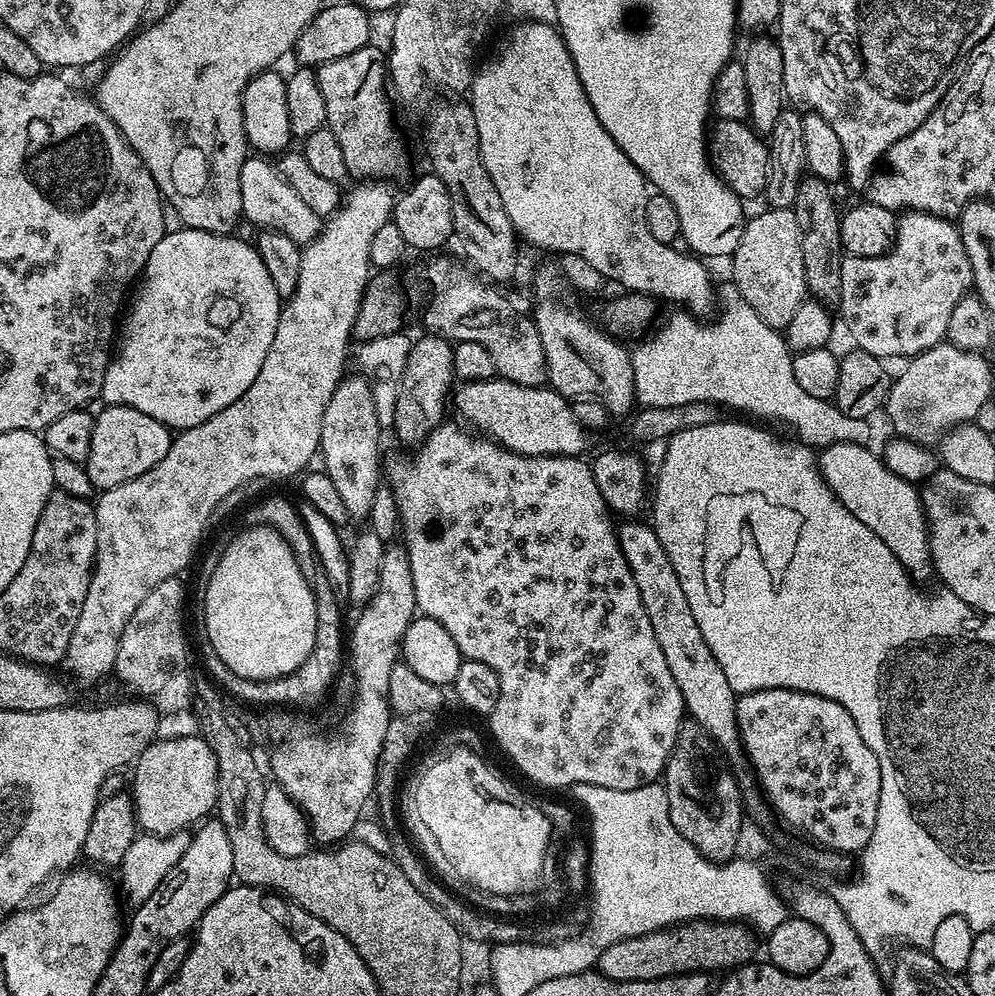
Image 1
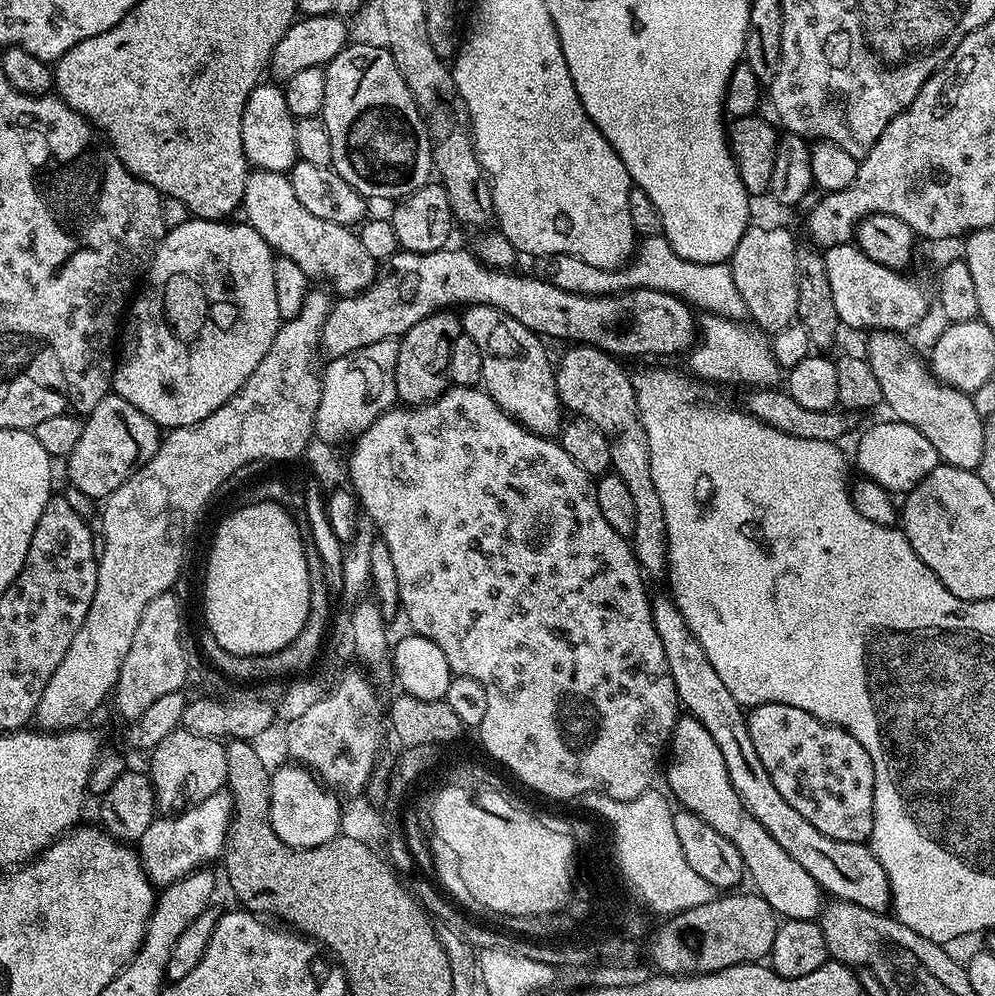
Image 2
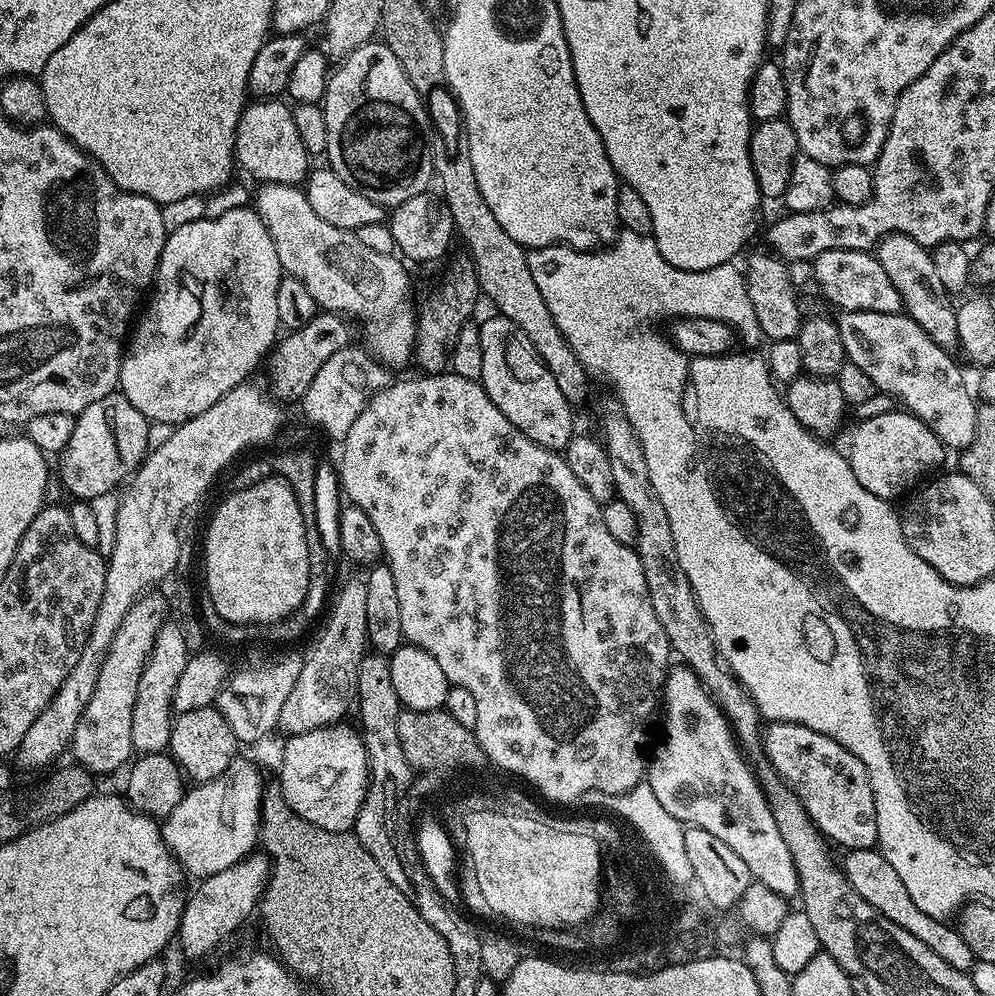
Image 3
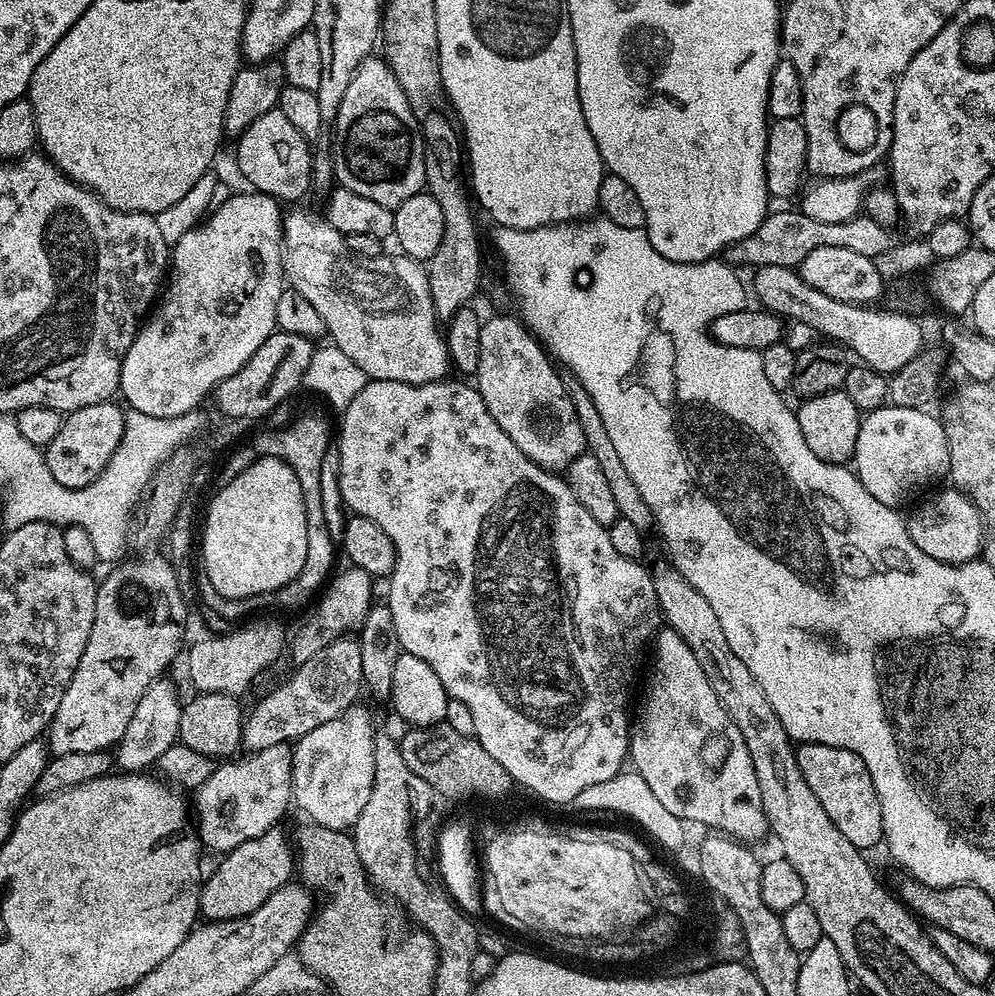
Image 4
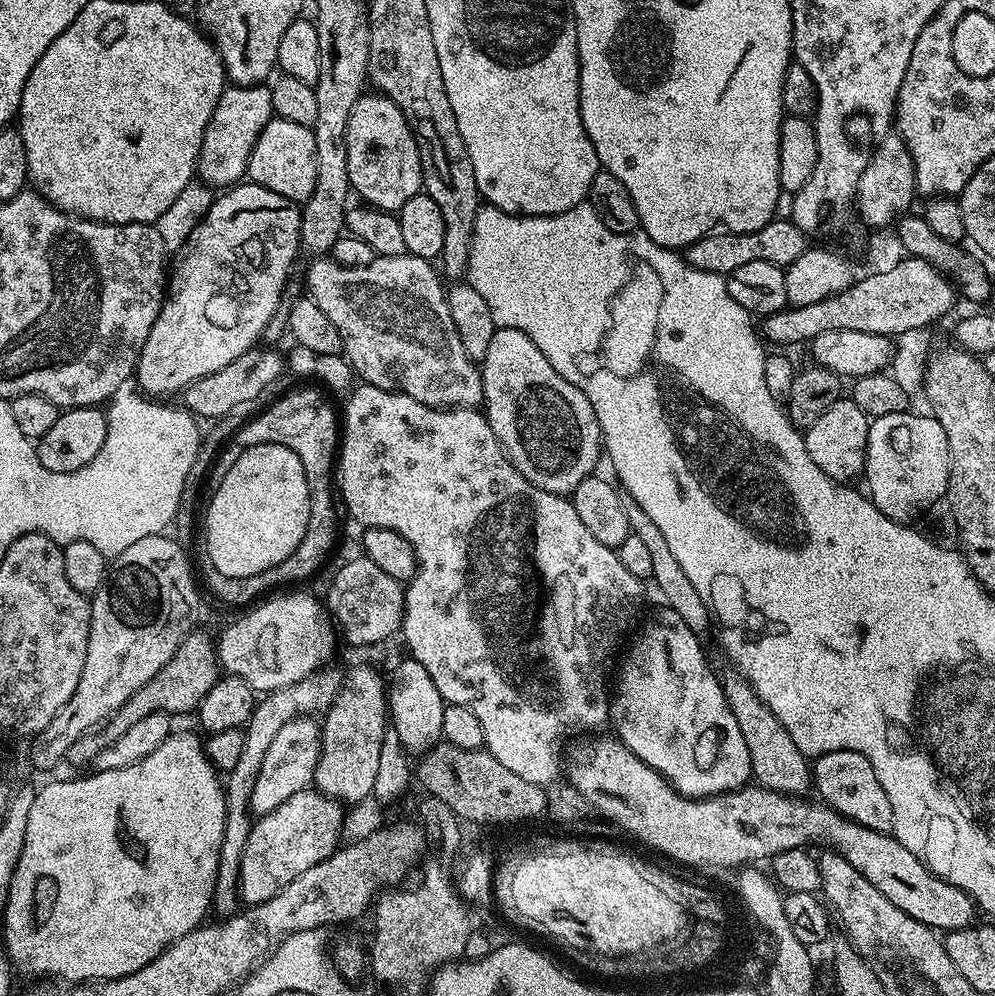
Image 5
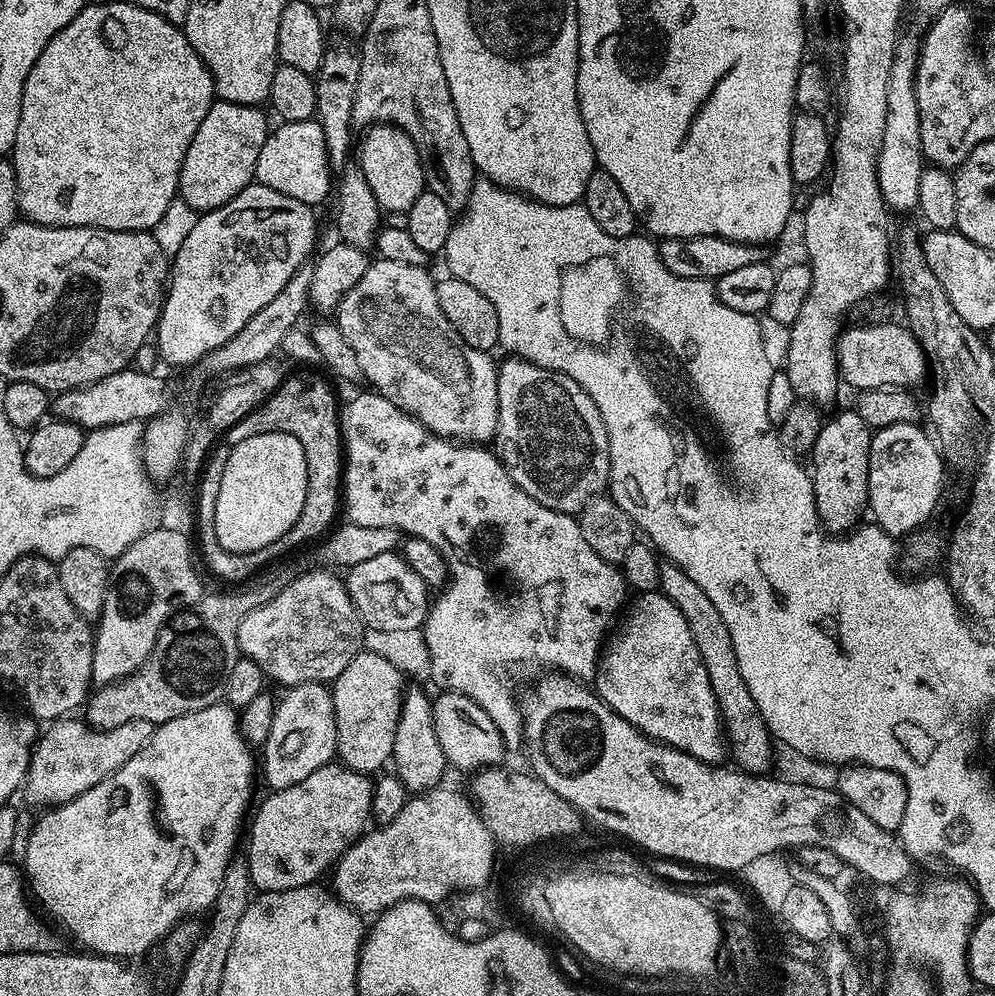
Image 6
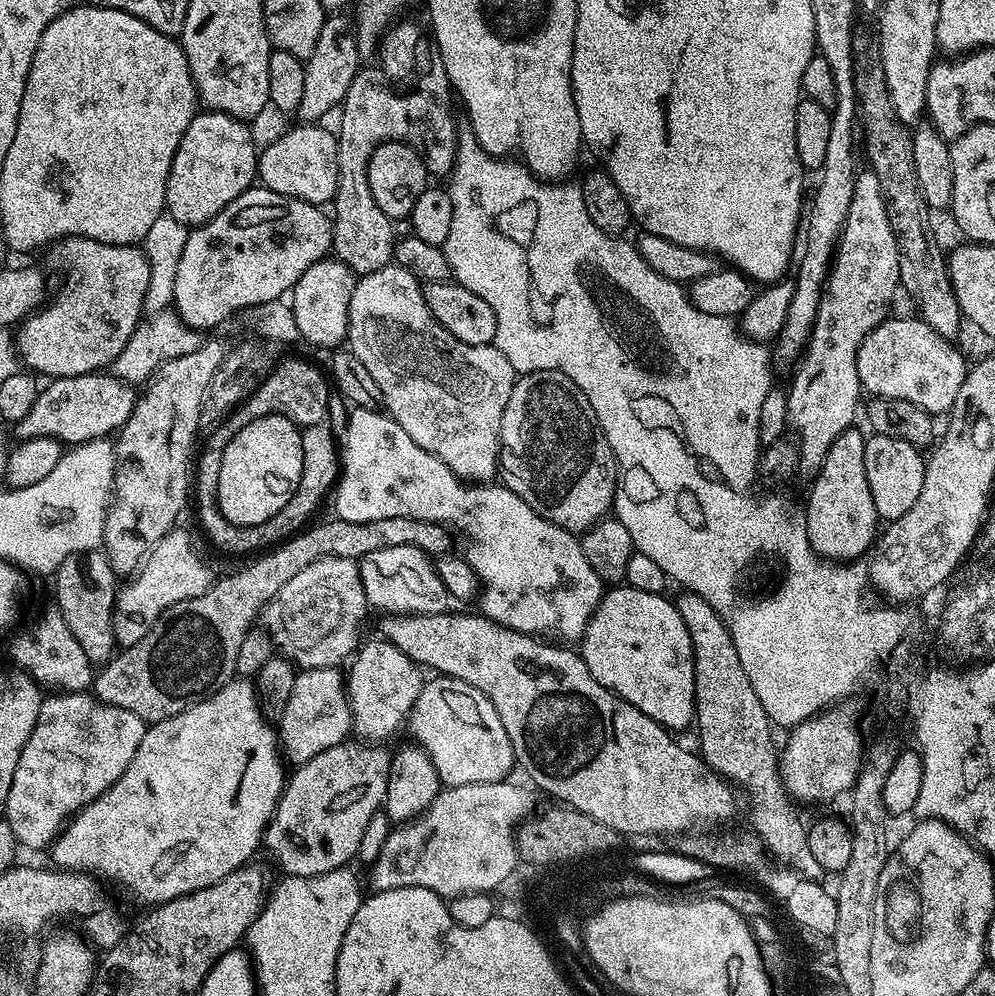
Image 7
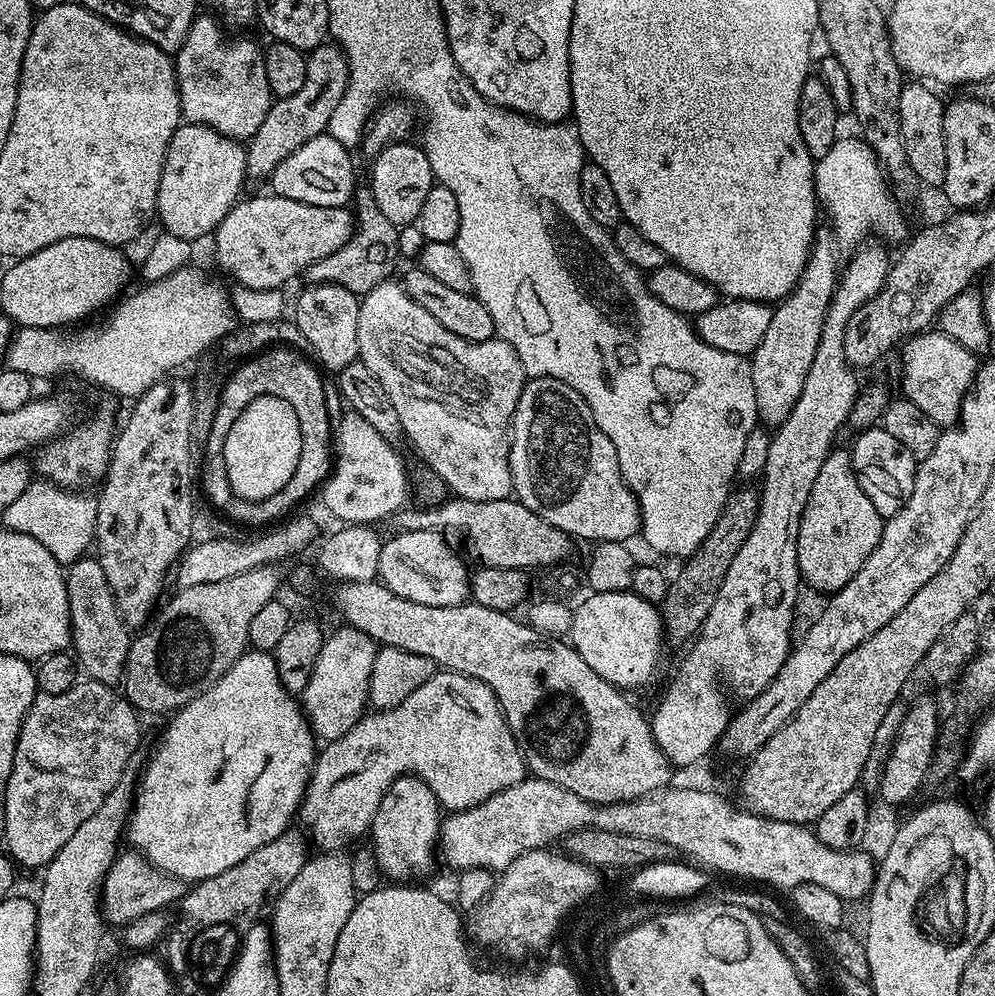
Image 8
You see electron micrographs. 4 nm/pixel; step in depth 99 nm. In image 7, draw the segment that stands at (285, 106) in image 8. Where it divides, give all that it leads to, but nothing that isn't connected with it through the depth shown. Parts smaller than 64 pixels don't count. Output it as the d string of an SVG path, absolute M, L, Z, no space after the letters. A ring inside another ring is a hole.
M332 14L325 19L318 46L314 46L314 54L310 54L305 63L305 93L295 111L297 117L301 116L301 121L320 122L331 108L339 109L350 90L350 82L354 82L356 73L362 67L360 43L356 40L356 21L351 15L344 15L348 14Z

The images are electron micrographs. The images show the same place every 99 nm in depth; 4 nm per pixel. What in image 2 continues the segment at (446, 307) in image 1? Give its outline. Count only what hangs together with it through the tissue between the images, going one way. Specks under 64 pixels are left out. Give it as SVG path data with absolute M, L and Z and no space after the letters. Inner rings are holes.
M473 304L462 312L462 328L467 336L478 342L484 355L484 374L490 381L500 380L498 403L502 411L517 420L537 436L555 437L562 427L562 405L556 389L553 361L548 361L545 341L531 332L522 322L499 312L489 304Z

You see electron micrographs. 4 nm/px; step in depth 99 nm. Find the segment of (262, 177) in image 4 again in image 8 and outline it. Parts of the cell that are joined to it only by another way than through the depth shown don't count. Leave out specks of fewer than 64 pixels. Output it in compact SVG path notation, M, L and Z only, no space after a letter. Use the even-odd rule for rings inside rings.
M323 135L310 138L294 154L290 154L270 173L271 191L294 202L306 202L310 206L343 208L349 203L356 188L356 172L352 169L353 153L333 136Z

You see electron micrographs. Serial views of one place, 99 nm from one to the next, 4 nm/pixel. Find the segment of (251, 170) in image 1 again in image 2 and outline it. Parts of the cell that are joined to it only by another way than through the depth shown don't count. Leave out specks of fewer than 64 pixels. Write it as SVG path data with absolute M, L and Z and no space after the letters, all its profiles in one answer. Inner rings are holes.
M259 170L251 173L253 176L243 181L242 184L242 212L245 212L246 222L272 249L279 255L290 258L299 269L307 274L309 281L324 279L332 283L331 291L341 297L354 296L357 292L364 291L376 281L378 275L378 262L370 258L370 254L362 246L359 235L352 228L338 226L338 222L325 222L315 214L310 214L302 202L294 195L294 186L291 179L282 172L261 172Z

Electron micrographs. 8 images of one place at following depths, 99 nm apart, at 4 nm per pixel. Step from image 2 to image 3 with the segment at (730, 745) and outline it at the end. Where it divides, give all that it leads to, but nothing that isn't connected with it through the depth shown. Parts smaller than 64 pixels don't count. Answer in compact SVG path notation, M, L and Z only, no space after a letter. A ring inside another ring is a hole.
M853 848L845 856L848 856L842 860L842 871L845 878L850 882L850 886L854 886L854 890L859 896L866 898L866 902L870 902L870 906L874 906L874 910L878 910L878 914L886 914L886 918L890 918L890 922L898 922L898 926L902 926L902 930L910 930L910 934L914 934L914 938L918 938L918 942L930 946L930 950L934 950L934 954L938 954L938 958L942 958L942 962L954 966L954 970L971 973L974 957L966 938L962 938L959 927L952 925L951 928L947 919L936 920L930 914L918 910L918 906L914 906L914 898L910 898L906 886L902 886L902 878L898 878L894 866L890 866L890 862L886 862L886 858L879 850Z

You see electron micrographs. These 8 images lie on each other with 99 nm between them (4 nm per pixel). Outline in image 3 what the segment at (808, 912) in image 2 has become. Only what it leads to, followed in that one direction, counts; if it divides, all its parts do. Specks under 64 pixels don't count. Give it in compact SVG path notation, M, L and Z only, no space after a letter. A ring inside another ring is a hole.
M687 666L669 667L668 676L664 679L664 690L662 693L662 712L664 708L664 741L656 748L656 757L649 759L646 764L646 783L654 790L654 798L658 798L658 802L662 802L662 806L666 809L666 814L670 814L674 819L680 821L681 825L691 826L707 830L716 838L722 839L734 854L738 854L738 858L746 863L747 869L750 870L753 879L762 885L769 886L770 890L783 896L784 899L790 900L799 895L800 883L798 882L797 867L794 866L794 860L787 849L786 842L783 841L782 834L779 833L778 822L774 822L774 814L770 810L768 800L764 796L764 791L760 788L760 782L756 779L756 773L750 767L749 761L746 759L745 753L738 747L738 741L729 725L728 720L721 712L719 704L710 695L707 688L704 687L699 676Z

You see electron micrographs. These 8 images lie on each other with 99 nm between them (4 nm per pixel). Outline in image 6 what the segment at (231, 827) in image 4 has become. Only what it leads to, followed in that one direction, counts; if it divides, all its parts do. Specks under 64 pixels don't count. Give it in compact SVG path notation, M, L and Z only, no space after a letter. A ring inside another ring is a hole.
M294 684L285 692L274 710L270 738L262 746L262 780L264 776L272 790L298 786L302 778L310 778L314 770L333 763L336 756L336 715L329 685Z

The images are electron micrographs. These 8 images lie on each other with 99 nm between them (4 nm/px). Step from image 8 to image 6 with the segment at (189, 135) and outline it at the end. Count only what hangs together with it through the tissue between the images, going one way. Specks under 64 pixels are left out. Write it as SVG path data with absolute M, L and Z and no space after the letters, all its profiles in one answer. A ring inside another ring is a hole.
M217 99L209 103L206 118L200 120L198 134L192 136L190 150L184 152L184 161L178 169L178 196L185 200L196 213L203 214L230 202L243 188L253 183L258 162L258 150L266 142L270 123L264 117L263 107L254 104L235 104Z

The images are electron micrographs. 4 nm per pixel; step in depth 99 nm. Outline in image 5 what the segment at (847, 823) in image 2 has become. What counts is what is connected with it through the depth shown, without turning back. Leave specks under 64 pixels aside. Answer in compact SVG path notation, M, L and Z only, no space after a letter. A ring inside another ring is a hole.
M839 748L815 757L814 788L820 791L819 799L838 814L870 830L892 832L894 810L890 806L890 798L886 798L886 790L882 790L882 782L878 782L878 774L874 774L874 766L870 766L870 762L862 758L862 754Z

